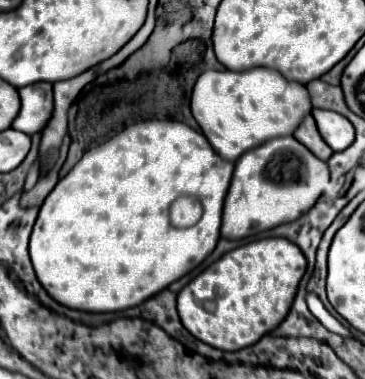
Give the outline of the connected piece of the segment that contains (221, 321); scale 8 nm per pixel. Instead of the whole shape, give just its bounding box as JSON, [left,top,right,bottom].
[177,238,305,350]

